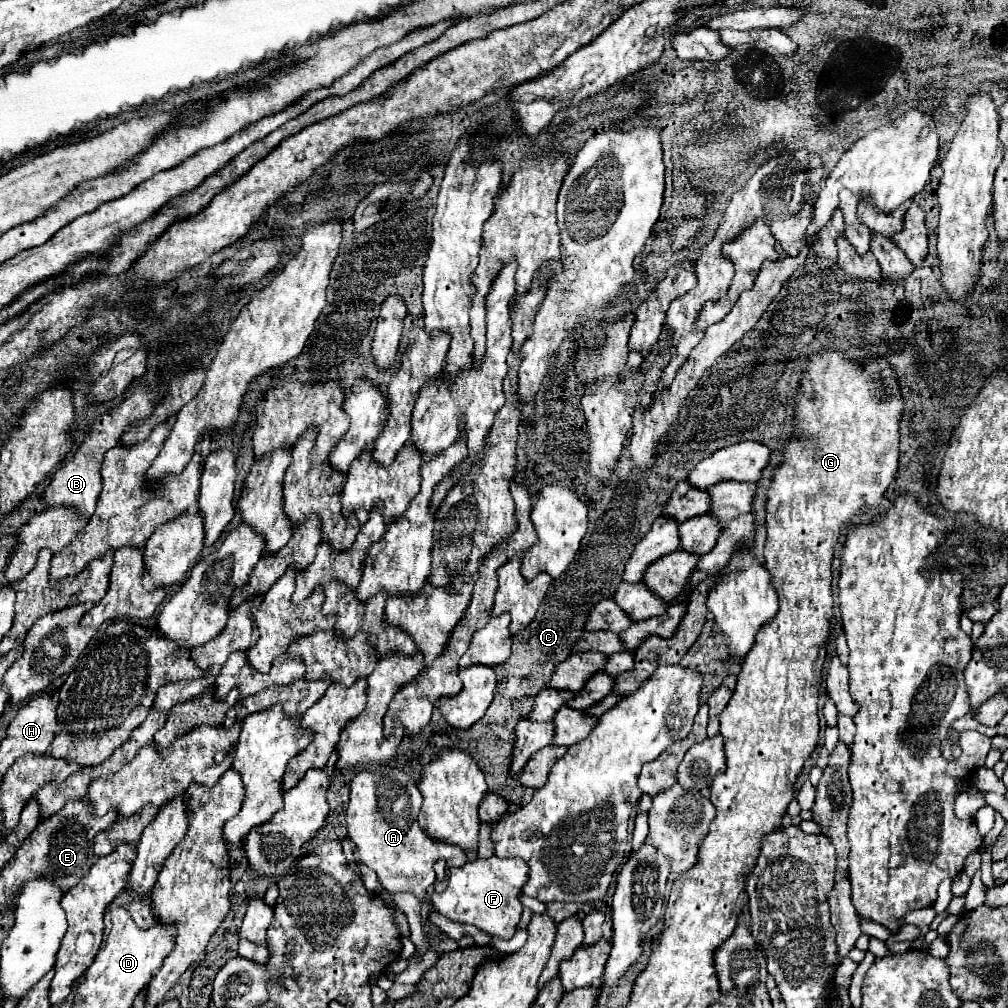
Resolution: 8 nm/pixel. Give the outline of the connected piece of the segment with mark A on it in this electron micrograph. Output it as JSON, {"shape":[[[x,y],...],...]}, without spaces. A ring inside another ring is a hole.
{"shape":[[[381,764],[375,770],[357,772],[349,786],[351,792],[345,820],[349,838],[355,844],[355,860],[375,870],[387,892],[411,892],[423,900],[427,888],[435,882],[433,864],[437,858],[445,858],[449,868],[467,862],[461,848],[433,840],[419,828],[417,814],[421,810],[423,796],[409,774]]]}

